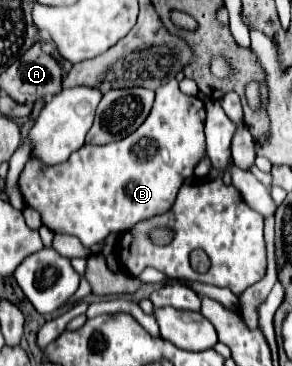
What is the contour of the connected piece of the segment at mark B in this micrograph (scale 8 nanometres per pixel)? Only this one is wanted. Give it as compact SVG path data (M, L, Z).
M171 79L155 93L157 97L149 117L135 133L127 135L123 141L109 145L83 145L69 157L67 163L49 165L47 169L43 169L43 161L35 161L35 157L27 161L17 179L17 189L21 191L23 203L39 211L47 229L53 233L75 235L85 247L93 247L103 243L109 233L123 233L125 229L133 227L133 223L171 209L179 187L187 177L193 175L195 165L205 153L205 105L199 97L183 95L179 91L177 79Z

